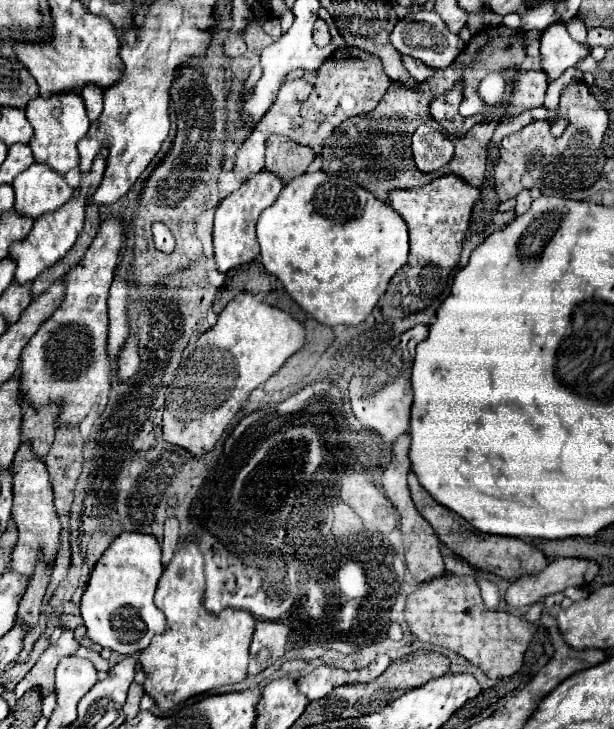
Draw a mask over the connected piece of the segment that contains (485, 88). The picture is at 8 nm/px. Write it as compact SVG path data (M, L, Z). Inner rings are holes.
M488 74L480 84L480 96L486 100L488 106L496 106L502 102L506 88L506 80L500 74Z

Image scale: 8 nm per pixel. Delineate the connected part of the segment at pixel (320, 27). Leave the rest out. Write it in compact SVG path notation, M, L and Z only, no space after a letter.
M318 20L316 22L316 28L314 28L314 42L316 46L326 46L330 42L330 32L328 32L328 24L324 20Z

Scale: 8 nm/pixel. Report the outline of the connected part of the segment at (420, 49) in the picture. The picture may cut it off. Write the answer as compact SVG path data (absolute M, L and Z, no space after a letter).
M426 10L410 12L404 20L400 20L396 24L396 28L392 30L392 44L400 54L412 56L412 58L424 62L426 66L436 68L436 70L448 68L464 48L462 38L448 32L446 24L442 22L442 18L436 12L426 12Z

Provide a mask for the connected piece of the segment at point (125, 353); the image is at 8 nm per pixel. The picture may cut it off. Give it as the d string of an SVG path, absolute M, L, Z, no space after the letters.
M130 336L120 352L118 358L118 380L128 382L132 376L136 376L140 368L140 356L138 356L138 336Z

